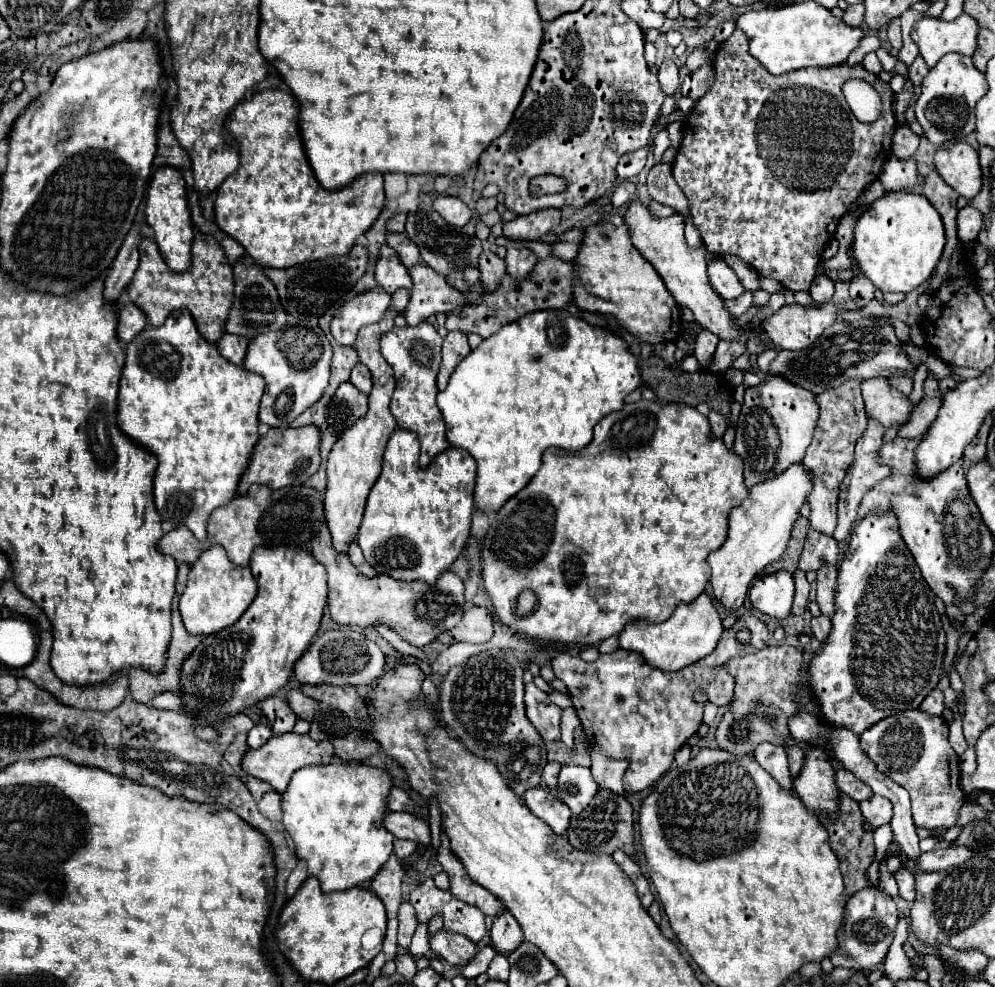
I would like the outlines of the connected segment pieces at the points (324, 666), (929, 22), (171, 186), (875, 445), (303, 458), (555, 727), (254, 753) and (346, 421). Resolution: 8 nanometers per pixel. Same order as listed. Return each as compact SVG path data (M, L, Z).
M339 629L339 631L325 631L321 633L301 655L297 665L293 667L293 677L301 685L369 685L385 671L385 655L373 643L367 641L359 631Z
M963 13L953 21L943 19L919 19L911 29L911 39L919 47L919 55L929 67L935 67L937 61L947 53L973 55L977 49L979 25Z
M161 167L151 175L149 187L147 187L147 199L145 199L145 219L147 225L155 233L155 243L165 259L165 263L173 271L189 269L191 261L191 243L193 243L193 225L187 209L187 197L185 197L185 179L179 169L175 167Z
M869 419L869 425L865 429L865 433L861 435L861 439L857 441L857 447L855 447L855 461L853 465L849 467L849 473L845 475L843 483L841 483L841 493L839 493L839 521L837 521L837 527L835 527L835 541L843 543L853 527L857 525L857 507L863 499L863 495L877 483L877 481L883 481L885 477L889 477L889 467L883 467L877 463L877 449L881 447L881 441L883 441L883 433L885 433L885 427L877 421L877 419Z
M315 425L299 427L299 429L269 429L265 437L261 437L251 453L249 465L239 481L239 491L247 489L253 483L267 485L269 489L281 489L295 483L305 483L321 465L319 457L319 429Z
M535 683L525 685L525 705L527 717L533 727L541 733L545 741L559 741L561 739L561 709L553 705Z
M285 733L285 735L273 735L261 749L249 749L243 755L241 767L247 771L251 777L265 781L273 787L273 791L283 793L289 785L291 775L307 765L325 765L333 761L333 745L327 741L313 741L309 735L297 735L297 733Z
M341 383L327 407L329 431L335 437L341 437L357 419L367 413L367 395L357 391L355 385Z

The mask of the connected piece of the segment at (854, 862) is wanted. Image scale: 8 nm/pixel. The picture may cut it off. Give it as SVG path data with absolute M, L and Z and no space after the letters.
M843 795L841 799L841 811L839 817L835 821L827 819L825 815L819 815L821 825L825 825L827 833L829 833L829 841L831 841L831 849L837 855L839 863L841 863L841 873L845 879L845 891L847 895L857 893L859 889L867 887L867 869L869 865L875 861L875 845L873 845L873 833L865 833L865 829L861 829L861 815L859 815L859 803L847 799Z

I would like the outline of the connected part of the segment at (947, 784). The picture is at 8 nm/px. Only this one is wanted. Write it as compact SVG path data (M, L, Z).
M911 709L909 713L897 713L881 719L859 737L861 749L875 763L875 767L909 791L913 821L917 827L925 827L929 831L951 829L957 823L961 805L965 803L965 793L959 787L957 755L951 749L947 735L947 723L941 717L929 717L927 713L921 713L921 709Z

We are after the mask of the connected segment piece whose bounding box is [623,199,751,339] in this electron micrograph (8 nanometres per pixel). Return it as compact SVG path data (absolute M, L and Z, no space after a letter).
M635 199L629 203L623 219L625 219L629 237L631 237L631 243L635 245L635 249L641 255L645 255L649 259L649 263L657 269L659 277L663 279L667 291L677 301L677 305L691 309L697 323L703 329L717 333L719 339L737 337L737 333L751 335L749 327L735 327L733 317L723 307L723 301L717 299L717 293L713 293L713 289L709 289L709 281L705 277L705 269L707 269L705 247L689 247L685 243L685 237L683 237L685 225L683 225L683 217L679 213L673 217L655 217L655 215L651 215L649 205Z

